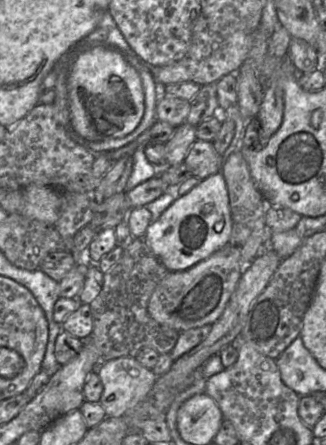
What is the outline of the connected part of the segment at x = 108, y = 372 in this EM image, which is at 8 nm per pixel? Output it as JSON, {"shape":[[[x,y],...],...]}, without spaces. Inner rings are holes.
{"shape":[[[119,357],[97,368],[103,384],[100,404],[107,417],[121,417],[151,392],[157,376],[134,357]]]}

